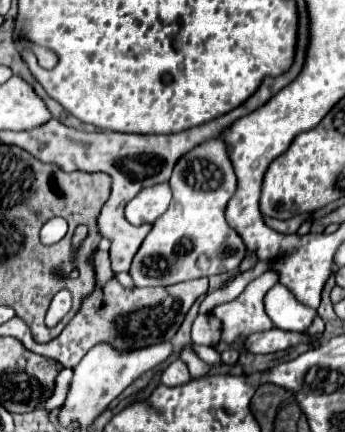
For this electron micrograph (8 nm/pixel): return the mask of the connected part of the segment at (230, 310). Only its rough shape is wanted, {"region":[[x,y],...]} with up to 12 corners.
{"region":[[265,271],[237,299],[215,307],[221,341],[231,347],[269,331],[263,297],[279,277]]}

